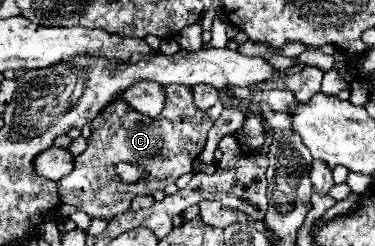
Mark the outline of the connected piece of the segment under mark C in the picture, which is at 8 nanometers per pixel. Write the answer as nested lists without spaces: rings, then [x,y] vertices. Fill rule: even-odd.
[[[170,84],[166,86],[166,102],[160,116],[142,116],[124,100],[114,100],[100,112],[90,128],[92,134],[86,152],[74,158],[74,170],[58,182],[60,202],[76,206],[90,218],[112,220],[130,208],[134,196],[156,192],[156,174],[160,174],[160,190],[186,174],[192,168],[192,160],[204,150],[212,120],[192,104],[192,90],[188,86]],[[118,162],[150,164],[150,176],[142,178],[138,184],[124,184],[114,172],[114,164]]]

